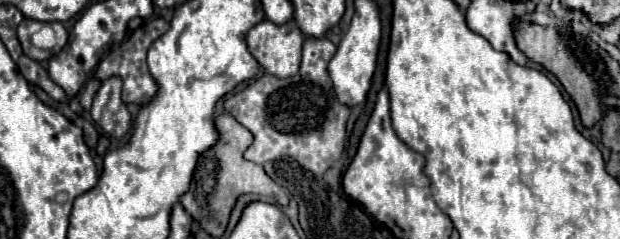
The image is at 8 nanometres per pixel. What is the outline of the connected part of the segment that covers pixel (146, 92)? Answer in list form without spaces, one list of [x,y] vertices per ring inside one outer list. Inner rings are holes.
[[[155,17],[155,19],[145,21],[139,29],[135,29],[119,47],[115,47],[115,49],[99,63],[95,75],[97,75],[101,81],[105,81],[105,79],[109,79],[109,77],[115,77],[115,75],[121,77],[121,81],[123,81],[123,103],[143,105],[143,103],[147,103],[147,101],[157,93],[157,85],[155,85],[155,81],[153,81],[153,77],[149,75],[145,57],[147,57],[147,49],[151,47],[151,43],[153,43],[155,39],[159,39],[159,37],[167,31],[167,27],[169,27],[169,23],[167,23],[165,19],[161,19],[161,17]]]

